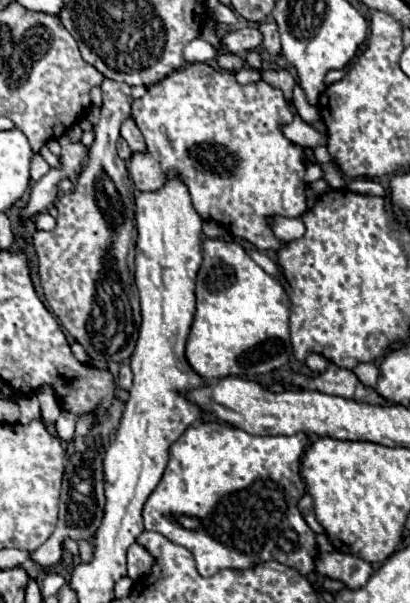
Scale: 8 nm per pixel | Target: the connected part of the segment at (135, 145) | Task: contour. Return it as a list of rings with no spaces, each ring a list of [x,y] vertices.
[[[126,119],[126,121],[122,123],[120,135],[128,141],[132,153],[142,153],[142,151],[146,151],[146,145],[144,145],[144,141],[142,141],[142,133],[138,131],[138,127],[136,127],[136,123],[134,123],[132,119]]]

